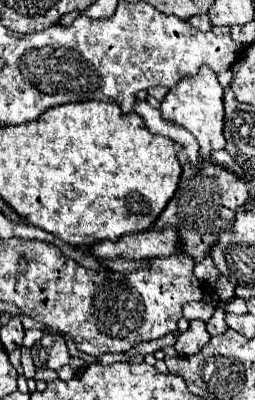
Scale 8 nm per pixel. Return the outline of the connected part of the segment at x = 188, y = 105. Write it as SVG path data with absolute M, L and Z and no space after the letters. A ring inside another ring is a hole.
M202 68L198 76L184 78L180 84L166 94L160 106L162 118L166 122L184 126L188 132L194 134L194 138L200 144L200 158L202 160L212 160L214 150L224 150L226 142L222 136L222 126L224 126L224 106L222 106L222 86L218 84L216 74L210 68Z

